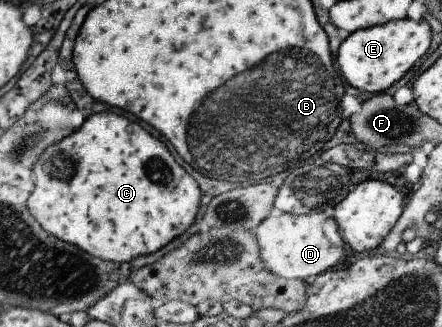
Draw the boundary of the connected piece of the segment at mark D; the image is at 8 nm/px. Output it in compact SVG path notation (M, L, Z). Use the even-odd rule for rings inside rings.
M329 209L303 215L274 211L254 229L254 234L260 243L265 267L287 279L310 281L325 270L345 264L349 255L344 236Z

